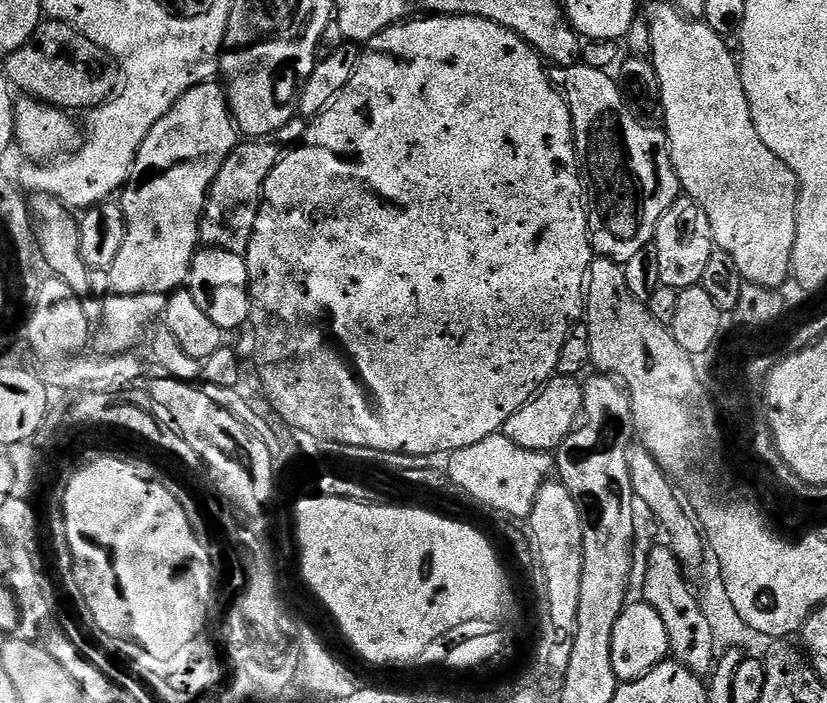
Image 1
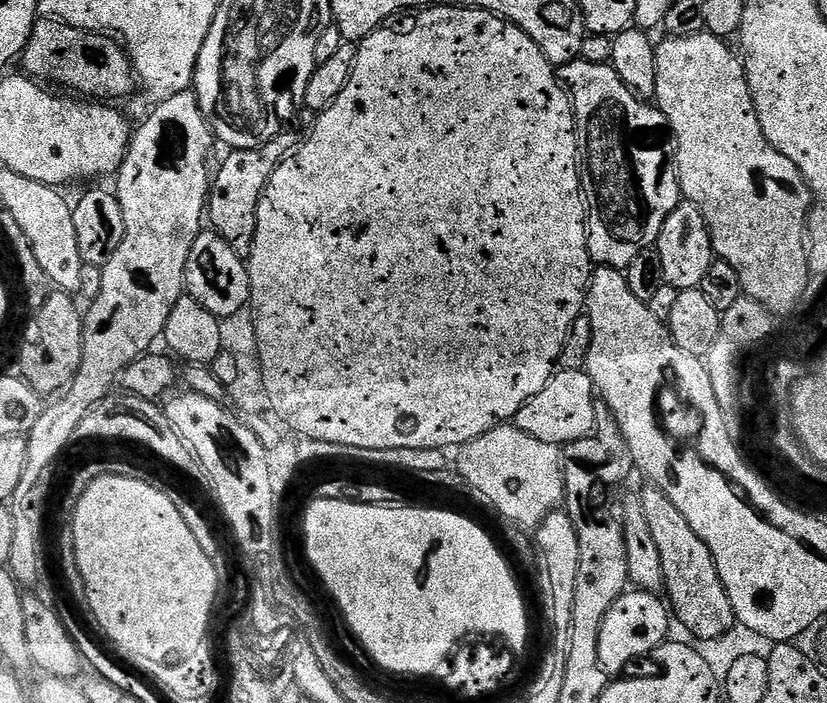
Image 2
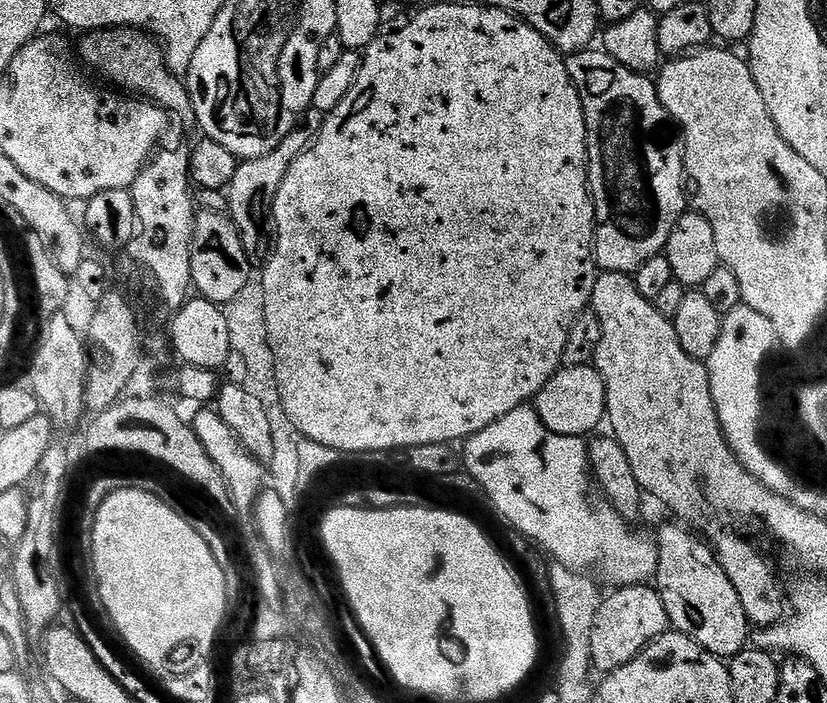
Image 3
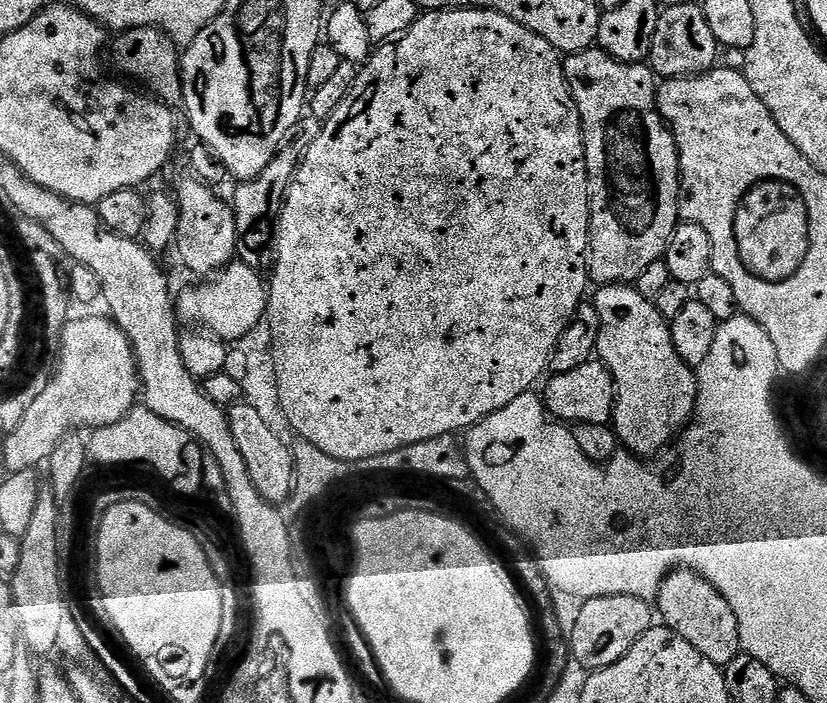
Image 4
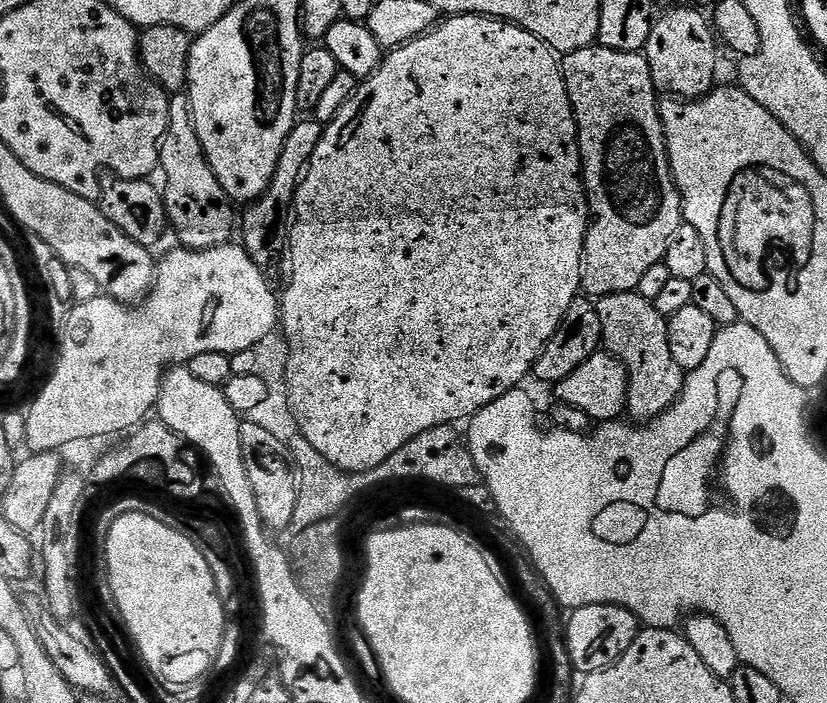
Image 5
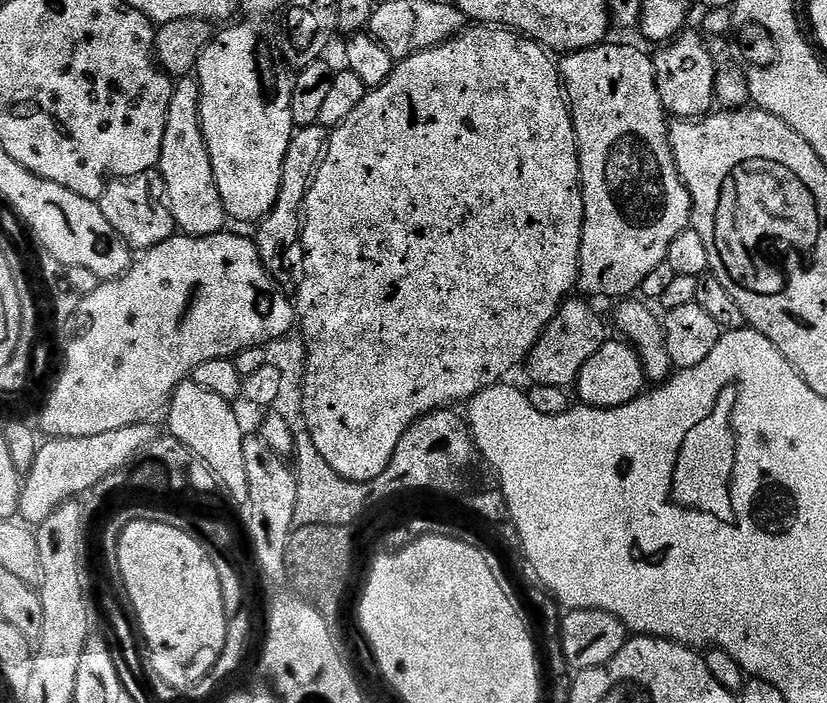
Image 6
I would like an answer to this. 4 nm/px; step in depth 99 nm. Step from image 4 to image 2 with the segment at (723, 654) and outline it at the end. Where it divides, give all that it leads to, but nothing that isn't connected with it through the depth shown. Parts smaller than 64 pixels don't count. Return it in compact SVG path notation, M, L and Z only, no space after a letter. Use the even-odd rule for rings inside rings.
M651 486L638 496L646 526L658 546L658 554L662 558L662 574L664 575L663 591L670 605L671 615L688 632L693 632L700 640L716 640L727 634L736 624L736 615L730 606L730 598L722 586L722 578L718 574L718 566L710 554L710 546L690 530L690 522L682 518L674 502L666 498L662 490Z

